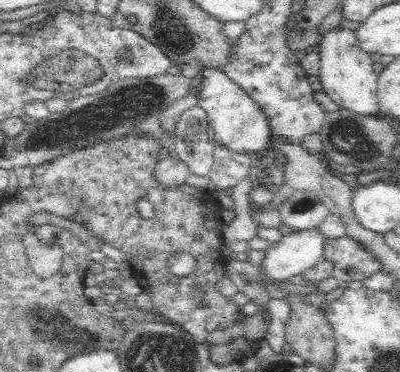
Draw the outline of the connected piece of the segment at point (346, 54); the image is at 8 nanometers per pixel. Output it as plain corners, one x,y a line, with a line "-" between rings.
329,29
319,42
320,81
327,96
341,108
363,116
374,116
378,111
378,74
373,71
374,58
357,47
351,29

